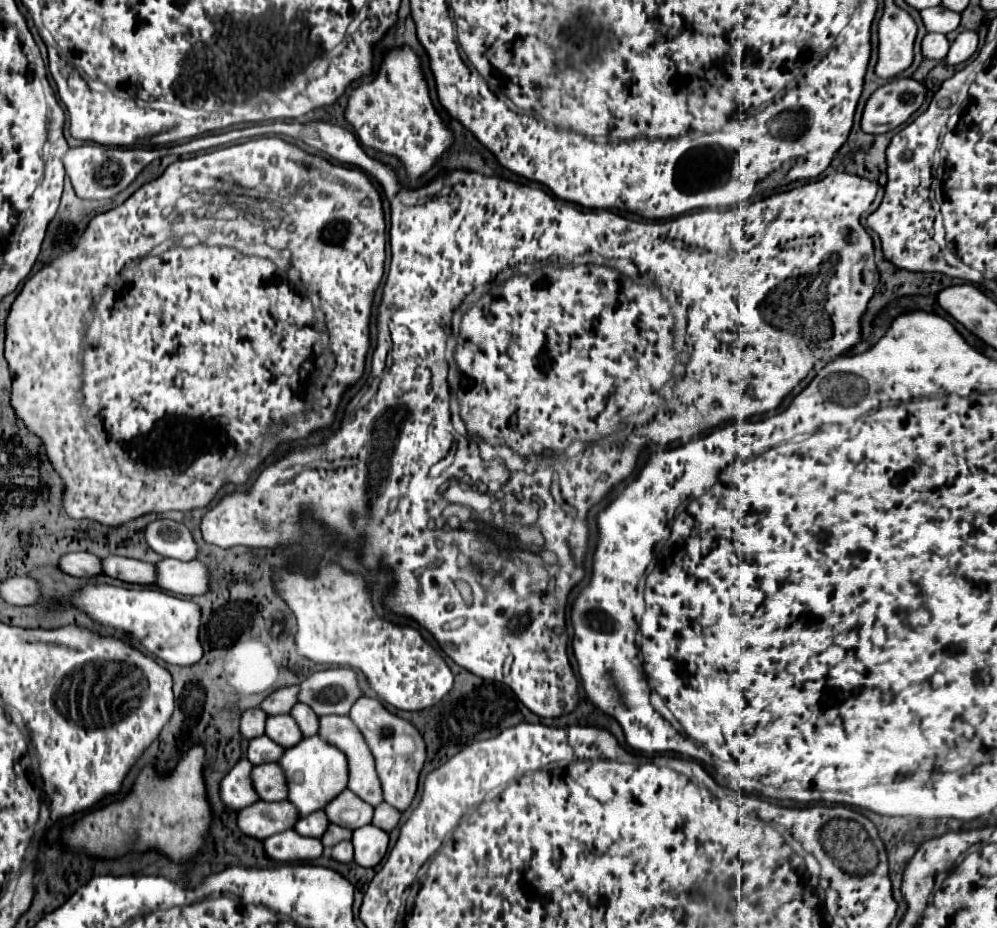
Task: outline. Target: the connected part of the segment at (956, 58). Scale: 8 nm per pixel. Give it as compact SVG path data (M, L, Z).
M962 31L956 41L952 43L948 55L946 55L946 63L948 65L958 65L968 61L978 49L978 31Z

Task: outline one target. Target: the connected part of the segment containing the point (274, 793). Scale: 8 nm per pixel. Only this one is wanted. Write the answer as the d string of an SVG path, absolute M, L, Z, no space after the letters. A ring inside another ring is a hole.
M264 763L252 769L254 789L262 801L284 801L286 799L286 775L278 763Z

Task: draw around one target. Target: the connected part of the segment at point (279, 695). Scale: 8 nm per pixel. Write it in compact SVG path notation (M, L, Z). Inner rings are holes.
M298 685L292 687L282 687L274 691L270 697L266 697L260 705L268 715L280 715L280 713L290 713L290 709L298 703Z

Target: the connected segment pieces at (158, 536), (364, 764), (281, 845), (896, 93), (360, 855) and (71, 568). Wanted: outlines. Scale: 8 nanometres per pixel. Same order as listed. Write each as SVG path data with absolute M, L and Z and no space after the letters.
M158 519L146 527L148 545L162 557L192 561L198 555L198 545L190 529L172 519Z
M324 715L320 717L320 737L324 737L326 741L334 743L340 751L346 753L348 757L348 765L350 765L350 781L348 781L348 789L352 789L360 799L364 799L370 805L380 805L382 799L382 785L374 767L374 757L370 755L370 749L366 747L366 741L362 737L362 733L358 731L358 727L354 725L354 721L350 717L342 717L342 715Z
M282 831L264 841L264 849L270 859L278 863L312 861L322 855L320 839L302 837L296 831Z
M894 79L876 89L862 115L862 129L870 135L882 135L902 125L926 99L924 83L916 79Z
M366 825L354 831L352 843L354 843L354 861L360 867L376 867L386 855L388 833L374 825Z
M68 553L60 559L60 569L78 579L94 579L104 575L102 559L90 553Z

